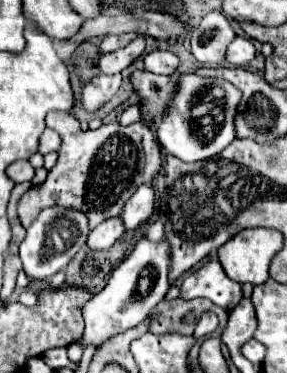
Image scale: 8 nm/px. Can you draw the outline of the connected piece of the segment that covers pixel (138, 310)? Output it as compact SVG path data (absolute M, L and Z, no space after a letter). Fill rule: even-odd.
M141 239L133 251L113 269L107 285L103 287L101 293L95 293L85 305L83 305L83 319L85 319L85 333L83 337L77 341L83 349L93 345L93 347L101 347L105 341L109 341L113 335L127 331L135 325L139 325L141 321L145 321L145 317L149 315L149 311L165 297L167 289L169 289L169 279L167 279L167 269L169 267L169 245L167 241L159 241L159 243L149 243L147 239ZM141 277L149 277L151 287L147 291L145 297L139 295L139 279Z

